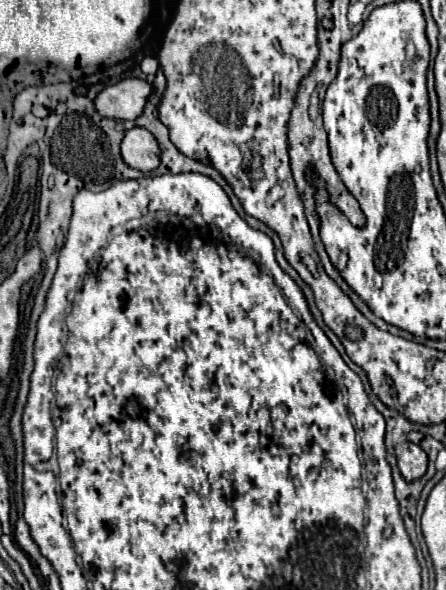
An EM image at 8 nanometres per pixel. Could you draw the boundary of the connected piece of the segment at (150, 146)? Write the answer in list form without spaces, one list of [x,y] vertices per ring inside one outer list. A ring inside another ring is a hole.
[[[132,128],[122,140],[122,158],[130,168],[150,172],[160,164],[160,148],[146,128]]]

